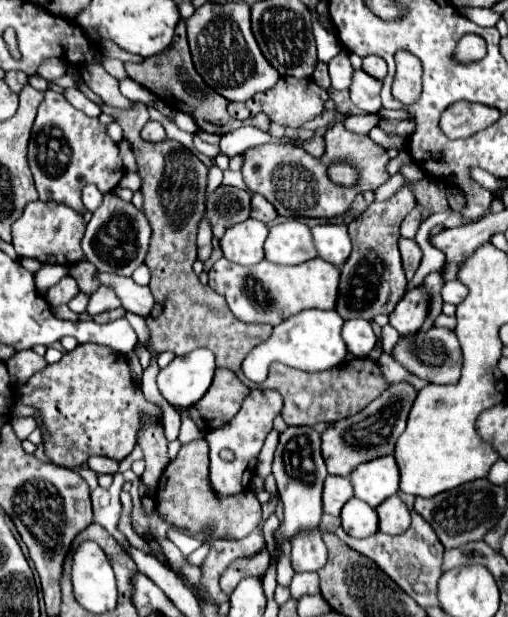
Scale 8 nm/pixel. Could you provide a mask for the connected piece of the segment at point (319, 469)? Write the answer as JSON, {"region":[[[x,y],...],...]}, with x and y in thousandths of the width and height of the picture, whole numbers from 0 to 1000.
{"region":[[[569,690],[549,707],[549,723],[541,729],[537,746],[537,771],[545,778],[549,807],[557,814],[557,846],[541,859],[541,898],[537,908],[545,911],[553,901],[553,882],[573,878],[589,862],[628,856],[632,833],[636,833],[636,781],[644,775],[640,749],[632,742],[632,710],[608,690]]]}

